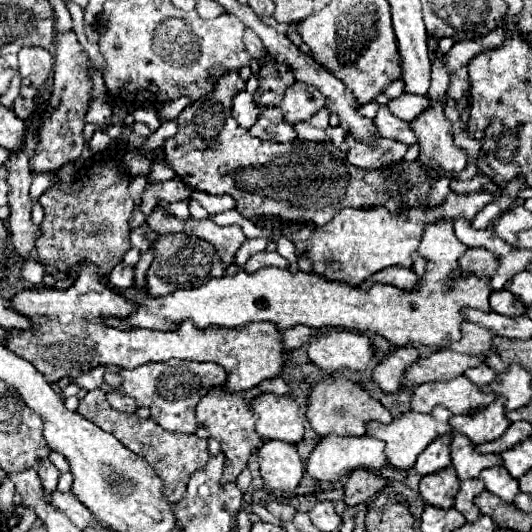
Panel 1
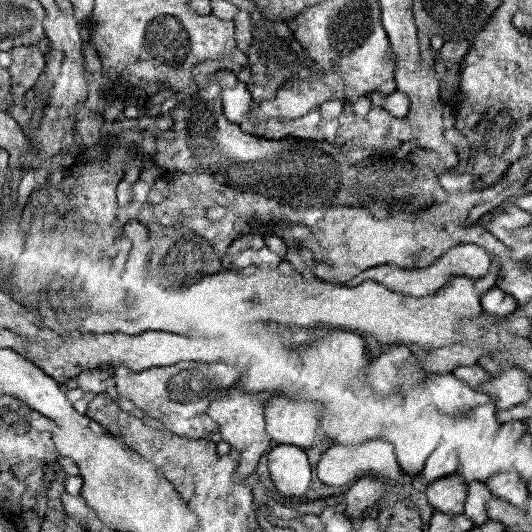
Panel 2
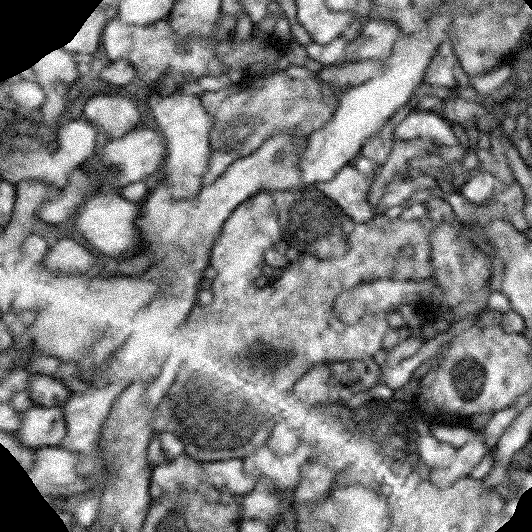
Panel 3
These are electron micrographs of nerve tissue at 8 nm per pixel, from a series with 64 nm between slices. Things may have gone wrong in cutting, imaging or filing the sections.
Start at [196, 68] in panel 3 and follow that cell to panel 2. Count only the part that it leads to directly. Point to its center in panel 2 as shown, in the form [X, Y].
[224, 510]

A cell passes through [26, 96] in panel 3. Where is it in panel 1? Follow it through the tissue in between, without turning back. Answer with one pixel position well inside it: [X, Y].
[323, 515]

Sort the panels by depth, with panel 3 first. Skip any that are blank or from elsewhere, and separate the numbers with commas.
3, 2, 1

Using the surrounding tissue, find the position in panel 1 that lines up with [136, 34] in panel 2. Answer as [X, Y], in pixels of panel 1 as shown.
[145, 37]

